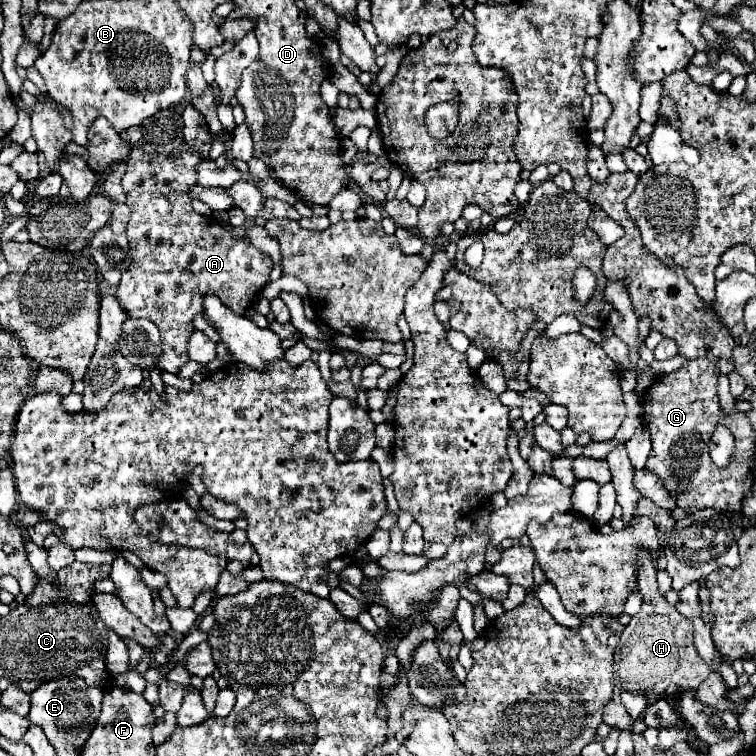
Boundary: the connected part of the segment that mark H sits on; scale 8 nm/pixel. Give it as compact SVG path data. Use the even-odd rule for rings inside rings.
M642 549L638 553L638 589L642 593L642 609L626 625L614 653L614 685L628 693L652 693L662 697L670 683L696 689L708 675L708 665L694 647L692 621L680 615L658 591L654 557Z

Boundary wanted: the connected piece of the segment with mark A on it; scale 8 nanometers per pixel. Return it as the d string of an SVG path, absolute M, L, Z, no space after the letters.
M132 147L128 155L128 171L122 177L122 187L126 193L126 205L132 211L126 235L130 241L132 265L130 271L122 275L118 285L118 301L130 317L146 317L154 321L154 325L162 333L162 353L158 355L156 367L168 373L178 373L180 367L188 361L188 341L194 333L194 315L204 315L202 299L206 295L216 295L230 307L236 315L244 315L252 309L260 297L262 287L270 281L270 271L274 267L270 255L252 247L248 241L248 231L256 225L254 219L246 219L242 227L226 229L214 217L198 215L190 205L190 189L198 183L196 169L200 165L200 157L192 151L184 151L178 157L172 155L148 155L144 149Z

